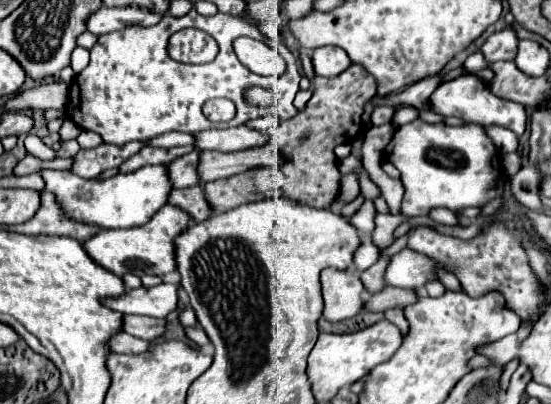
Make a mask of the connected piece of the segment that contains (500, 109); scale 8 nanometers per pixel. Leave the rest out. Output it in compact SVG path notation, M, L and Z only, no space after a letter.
M467 73L461 75L453 81L441 83L435 93L431 95L431 109L435 113L441 113L445 117L461 117L467 123L477 123L477 125L501 125L511 129L515 135L523 135L525 125L527 125L527 113L525 107L515 103L515 101L505 101L497 95L491 93L489 85L481 79L477 79L475 75Z

